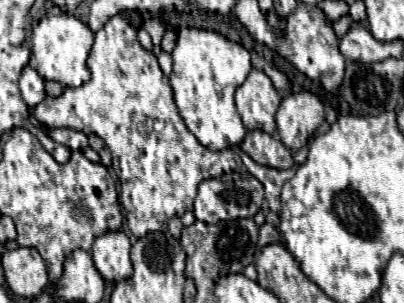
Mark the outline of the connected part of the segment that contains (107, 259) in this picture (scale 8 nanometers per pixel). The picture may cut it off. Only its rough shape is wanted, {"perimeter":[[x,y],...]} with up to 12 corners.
{"perimeter":[[124,231],[96,237],[92,261],[112,283],[132,275]]}

